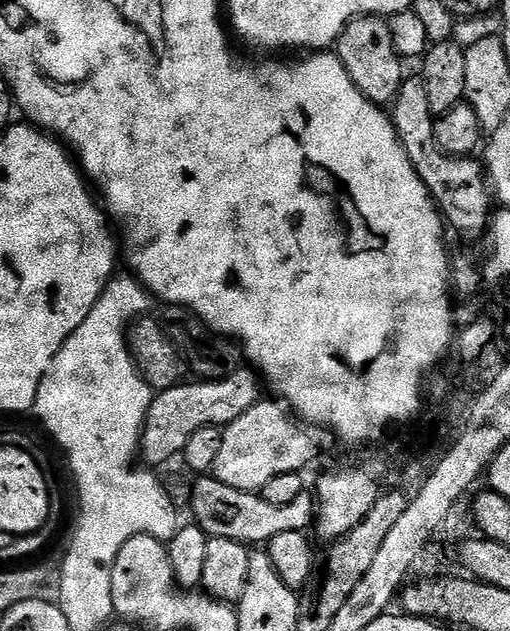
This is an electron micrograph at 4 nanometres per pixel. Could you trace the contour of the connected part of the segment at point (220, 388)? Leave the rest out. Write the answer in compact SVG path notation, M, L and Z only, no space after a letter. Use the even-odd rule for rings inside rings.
M242 367L218 381L194 380L194 385L179 383L167 391L157 393L145 416L145 425L141 428L141 444L139 457L146 466L165 465L172 457L180 458L187 447L187 439L199 431L199 427L216 425L224 427L243 411L255 407L255 403L262 400L263 381L252 368Z

